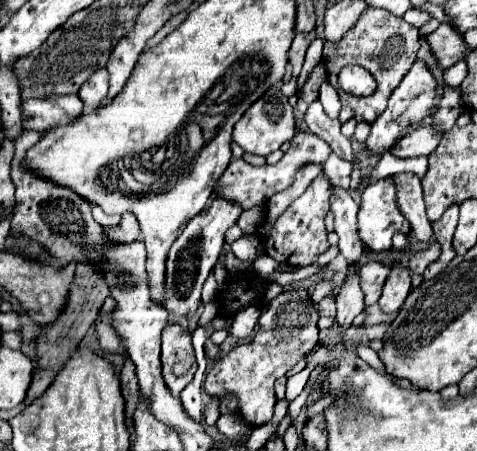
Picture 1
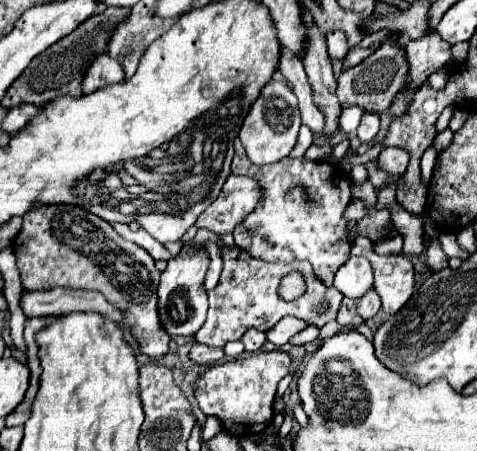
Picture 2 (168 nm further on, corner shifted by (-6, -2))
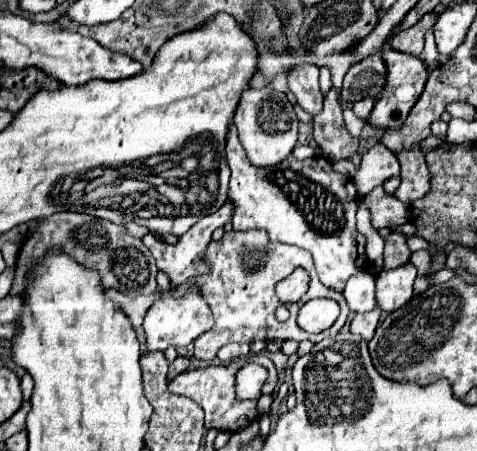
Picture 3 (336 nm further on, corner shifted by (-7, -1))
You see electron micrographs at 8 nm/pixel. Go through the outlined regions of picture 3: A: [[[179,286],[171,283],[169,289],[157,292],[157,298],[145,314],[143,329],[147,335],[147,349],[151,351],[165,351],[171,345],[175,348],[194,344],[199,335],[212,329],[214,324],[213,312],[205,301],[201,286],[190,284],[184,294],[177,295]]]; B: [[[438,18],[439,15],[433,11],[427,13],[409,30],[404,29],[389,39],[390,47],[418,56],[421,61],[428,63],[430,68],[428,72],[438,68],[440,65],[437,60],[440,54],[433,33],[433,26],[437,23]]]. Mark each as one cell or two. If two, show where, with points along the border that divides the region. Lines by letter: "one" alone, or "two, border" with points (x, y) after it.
A: one
B: two, border (432, 29), (424, 35), (422, 52), (418, 56)

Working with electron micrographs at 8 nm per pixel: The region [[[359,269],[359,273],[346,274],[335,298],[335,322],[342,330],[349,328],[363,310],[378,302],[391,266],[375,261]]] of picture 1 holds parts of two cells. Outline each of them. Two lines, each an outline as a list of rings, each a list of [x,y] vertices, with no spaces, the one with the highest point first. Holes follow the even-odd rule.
[[[370,262],[359,267],[360,284],[364,291],[364,303],[368,308],[378,302],[385,280],[387,280],[391,266],[382,262]]]
[[[350,272],[345,278],[335,298],[337,311],[335,322],[342,330],[349,328],[358,314],[367,309],[364,303],[364,291],[360,284],[360,274]]]

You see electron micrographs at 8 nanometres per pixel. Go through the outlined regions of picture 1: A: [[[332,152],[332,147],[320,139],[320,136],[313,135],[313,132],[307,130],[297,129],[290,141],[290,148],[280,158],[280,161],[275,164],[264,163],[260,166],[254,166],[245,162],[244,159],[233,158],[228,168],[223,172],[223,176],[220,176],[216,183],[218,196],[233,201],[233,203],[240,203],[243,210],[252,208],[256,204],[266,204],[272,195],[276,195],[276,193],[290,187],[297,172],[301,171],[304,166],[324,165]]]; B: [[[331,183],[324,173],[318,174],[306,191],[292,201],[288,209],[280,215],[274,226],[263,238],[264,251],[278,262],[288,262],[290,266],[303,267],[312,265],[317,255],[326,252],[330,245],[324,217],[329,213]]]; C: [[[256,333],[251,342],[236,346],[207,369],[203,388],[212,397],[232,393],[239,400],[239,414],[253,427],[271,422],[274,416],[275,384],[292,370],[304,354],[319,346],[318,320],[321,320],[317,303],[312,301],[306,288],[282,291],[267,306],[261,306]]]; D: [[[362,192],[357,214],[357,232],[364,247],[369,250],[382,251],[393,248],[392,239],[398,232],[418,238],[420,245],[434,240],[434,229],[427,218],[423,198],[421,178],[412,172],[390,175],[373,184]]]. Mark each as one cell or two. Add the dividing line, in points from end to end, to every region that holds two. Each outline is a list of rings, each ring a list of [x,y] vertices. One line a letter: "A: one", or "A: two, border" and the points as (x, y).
A: one
B: one
C: one
D: two, border (393, 175), (397, 206), (407, 219), (412, 235)

